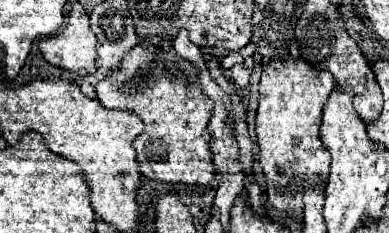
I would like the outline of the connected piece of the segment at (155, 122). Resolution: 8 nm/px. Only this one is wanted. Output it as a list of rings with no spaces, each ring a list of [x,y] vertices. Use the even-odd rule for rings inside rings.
[[[133,46],[119,62],[119,68],[97,84],[95,92],[103,106],[131,110],[143,120],[145,130],[133,142],[139,172],[143,176],[183,184],[209,184],[213,180],[217,168],[211,154],[213,138],[207,132],[213,102],[201,90],[197,68],[189,60],[181,58],[173,48],[167,50],[159,46],[157,50],[145,50],[141,46]],[[141,70],[145,70],[147,80],[133,88],[125,86],[127,76],[141,74]]]

